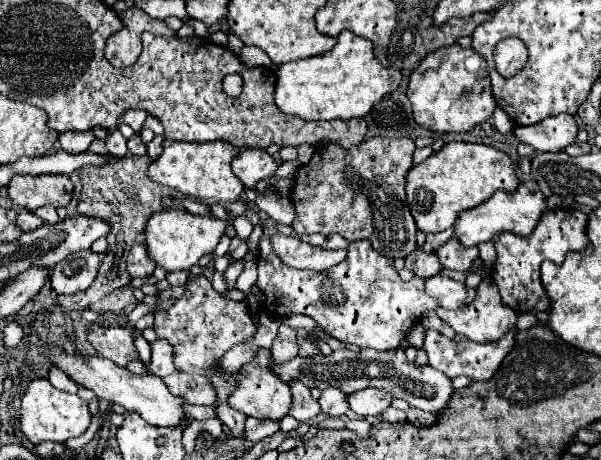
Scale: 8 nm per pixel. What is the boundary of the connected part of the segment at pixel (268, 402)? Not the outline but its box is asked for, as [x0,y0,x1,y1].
[229,349,291,421]

